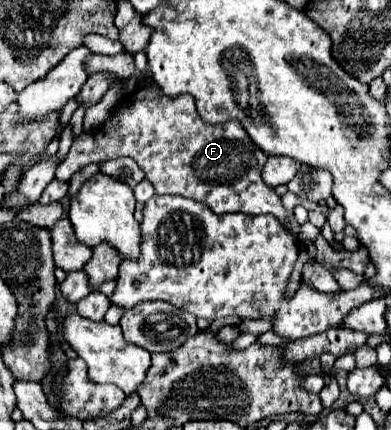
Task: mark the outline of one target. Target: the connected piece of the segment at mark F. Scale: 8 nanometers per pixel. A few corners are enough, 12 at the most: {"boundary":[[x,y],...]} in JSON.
{"boundary":[[152,83],[58,167],[124,155],[160,195],[218,215],[294,213],[262,181],[266,155],[238,121],[202,123],[194,97]]}

